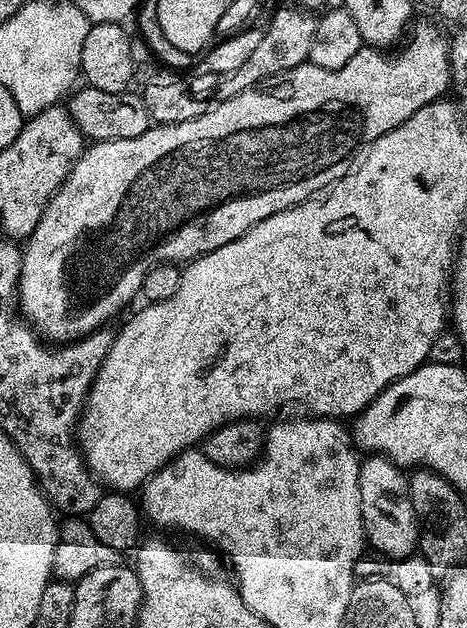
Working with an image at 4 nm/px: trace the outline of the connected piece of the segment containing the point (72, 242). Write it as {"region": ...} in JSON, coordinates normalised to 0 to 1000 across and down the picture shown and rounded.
{"region":[[[897,33],[882,41],[880,57],[874,64],[848,81],[824,83],[807,75],[775,75],[743,99],[743,107],[717,113],[700,113],[692,107],[675,107],[660,100],[640,107],[623,107],[615,113],[593,118],[591,123],[574,124],[563,139],[525,142],[518,148],[495,151],[495,158],[467,159],[465,167],[450,166],[439,178],[426,182],[418,189],[400,189],[373,199],[336,196],[289,221],[197,226],[156,263],[156,269],[118,312],[105,318],[92,336],[92,349],[84,349],[75,368],[66,368],[66,374],[51,385],[45,404],[45,443],[36,452],[43,497],[60,506],[73,525],[99,545],[146,546],[167,541],[233,514],[225,511],[238,510],[285,471],[293,473],[302,465],[308,441],[317,438],[328,424],[355,419],[403,419],[435,403],[450,403],[503,381],[512,381],[512,374],[520,374],[537,361],[546,361],[546,355],[555,355],[608,333],[621,333],[625,326],[642,326],[647,320],[657,320],[664,314],[702,303],[704,296],[717,293],[728,282],[739,280],[749,269],[758,268],[760,252],[775,239],[797,231],[803,221],[812,221],[829,209],[854,202],[854,196],[880,189],[880,183],[889,183],[889,177],[897,177],[897,170],[914,170],[914,164],[951,156],[964,146],[964,61],[957,53],[953,59],[951,49],[940,41],[925,40],[919,33]]]}

